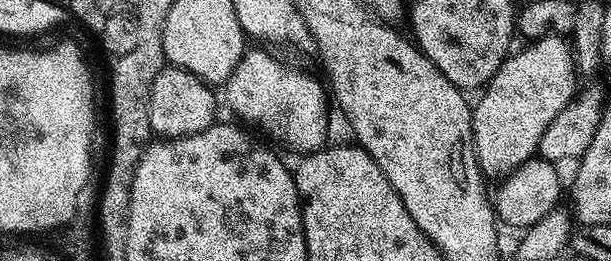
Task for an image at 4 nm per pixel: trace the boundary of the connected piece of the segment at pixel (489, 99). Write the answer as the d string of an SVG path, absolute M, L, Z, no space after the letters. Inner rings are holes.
M563 35L544 36L525 43L521 52L513 51L498 66L498 70L479 93L480 101L475 101L472 109L472 141L476 151L476 161L481 172L489 181L499 182L509 176L522 162L533 159L539 153L542 134L546 126L566 110L572 97L578 91L578 73L572 57L572 45Z

